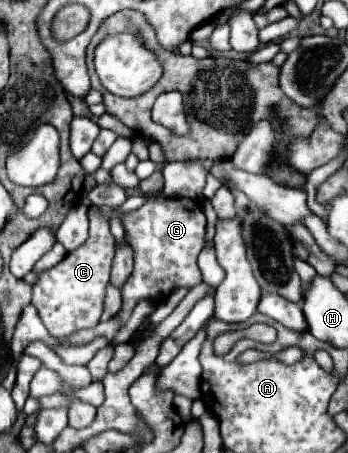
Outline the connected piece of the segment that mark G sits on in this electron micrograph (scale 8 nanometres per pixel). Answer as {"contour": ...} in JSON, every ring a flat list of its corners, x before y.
{"contour":[[149,199,141,209,121,213,125,241,133,249,133,273,123,287,121,321,125,323,141,299,161,301,179,287,193,287,202,282,197,255,205,243,205,215,201,205,191,199]]}

